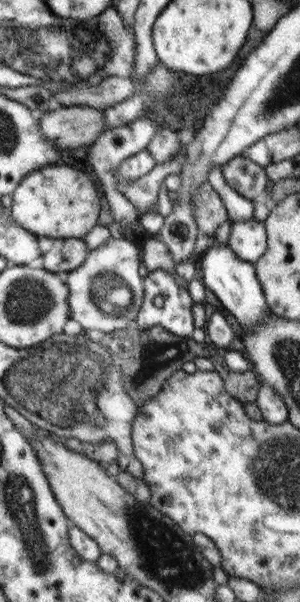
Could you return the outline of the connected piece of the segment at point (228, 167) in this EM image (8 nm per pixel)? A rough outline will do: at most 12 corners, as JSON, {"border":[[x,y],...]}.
{"border":[[240,154],[221,168],[228,185],[253,201],[264,198],[265,168]]}

